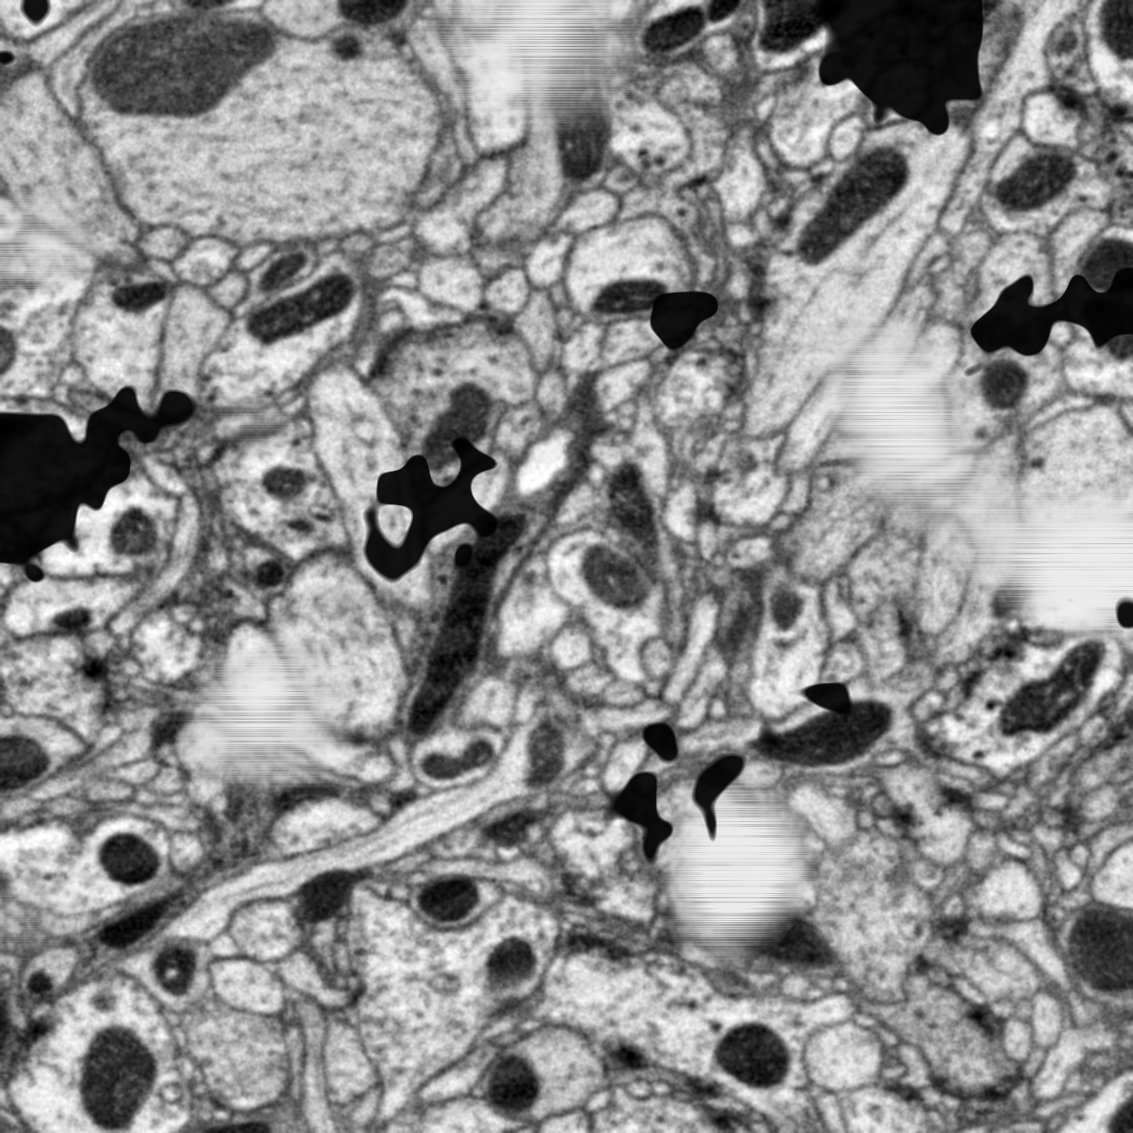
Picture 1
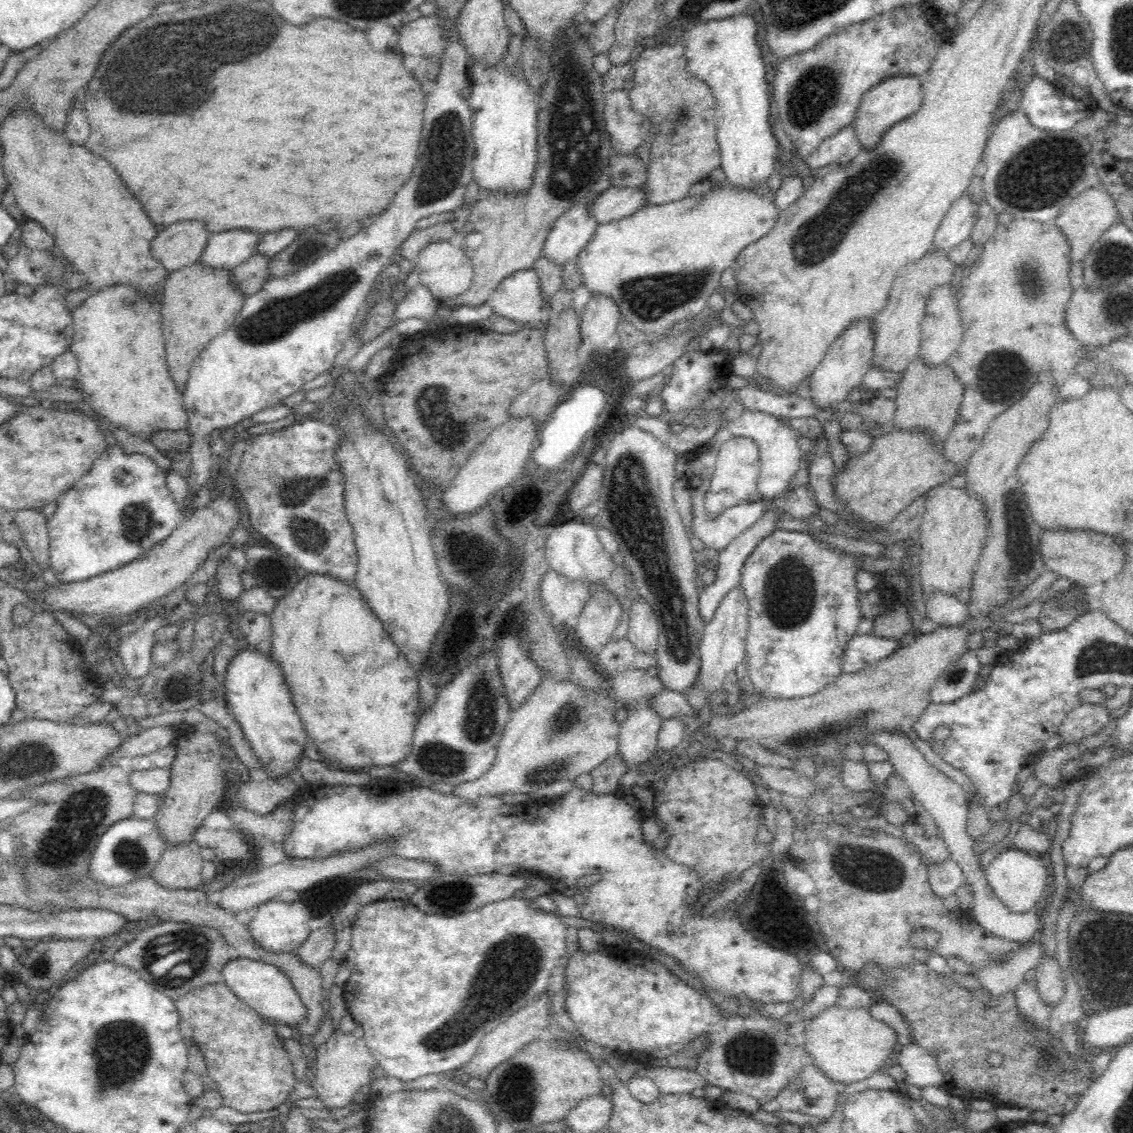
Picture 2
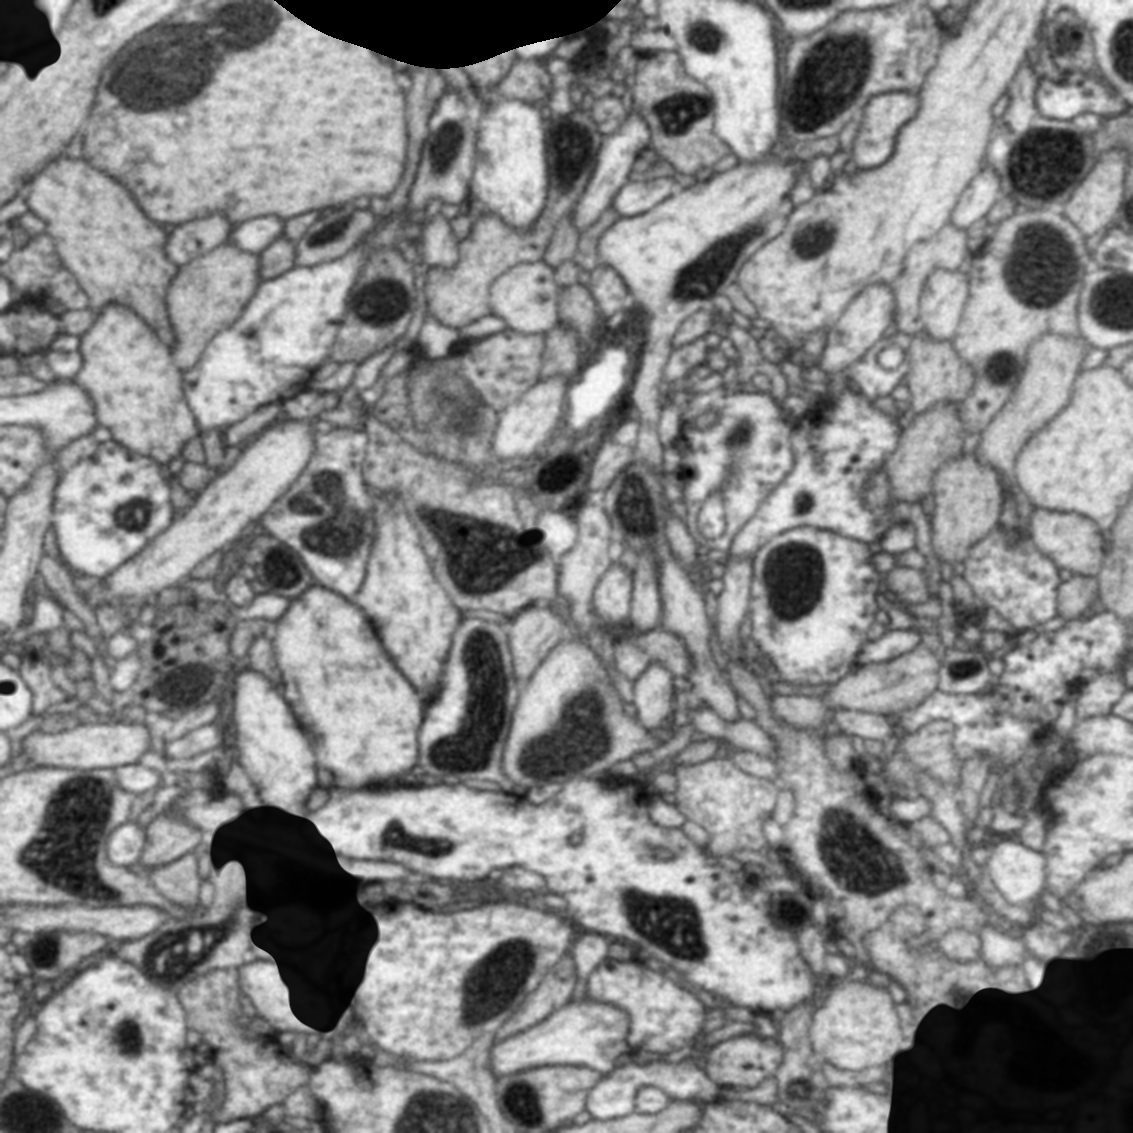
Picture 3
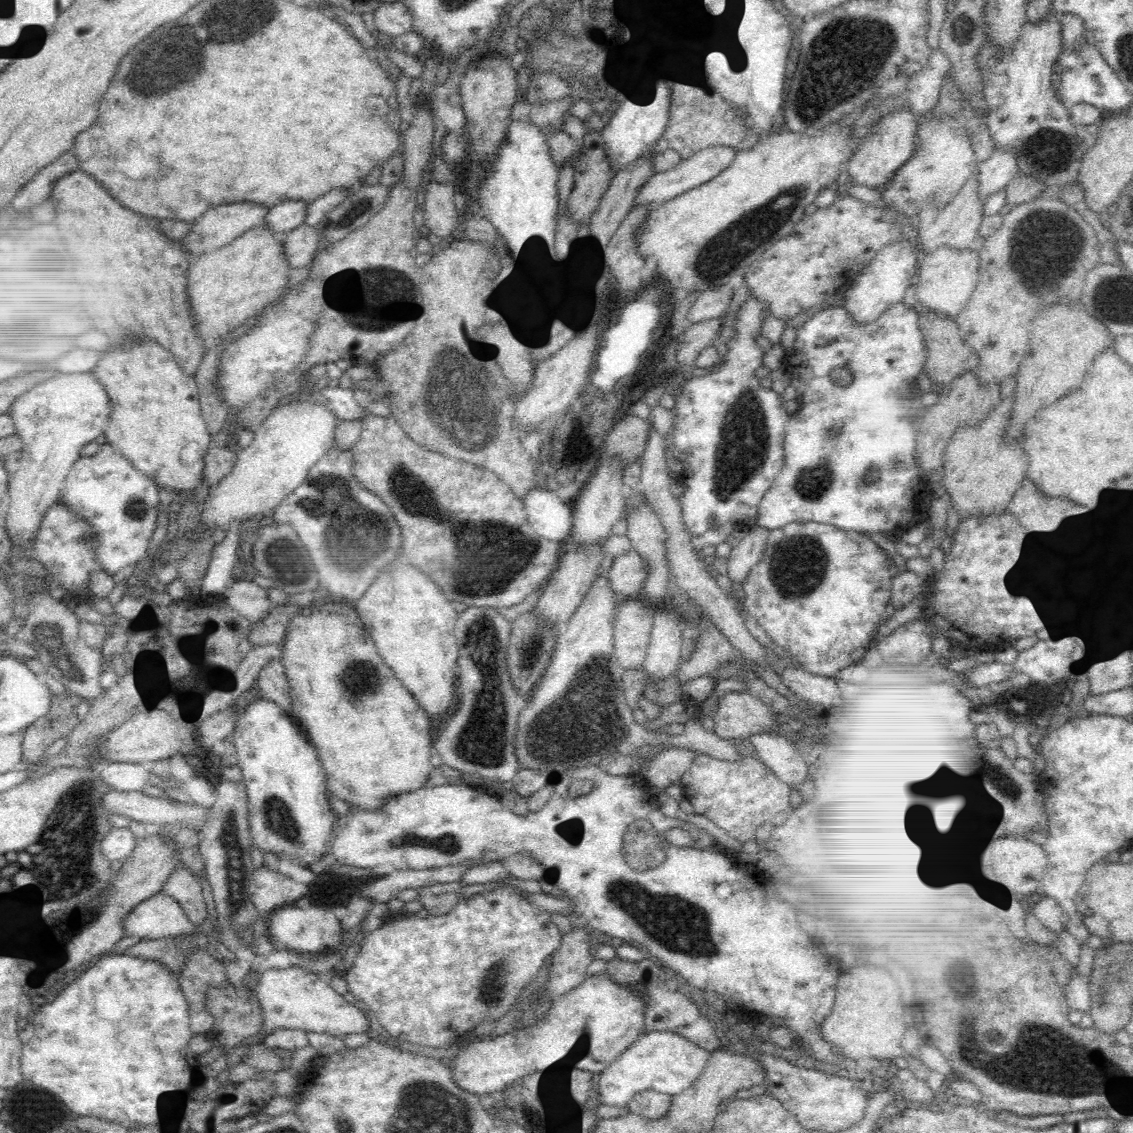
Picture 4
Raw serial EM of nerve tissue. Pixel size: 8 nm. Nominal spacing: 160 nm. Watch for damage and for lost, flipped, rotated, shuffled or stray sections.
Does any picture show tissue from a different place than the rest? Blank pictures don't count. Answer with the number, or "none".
none

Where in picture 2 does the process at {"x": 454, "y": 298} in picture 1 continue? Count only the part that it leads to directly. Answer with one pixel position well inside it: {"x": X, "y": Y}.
{"x": 443, "y": 268}

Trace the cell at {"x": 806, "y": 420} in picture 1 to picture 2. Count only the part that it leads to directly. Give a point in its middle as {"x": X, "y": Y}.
{"x": 840, "y": 372}

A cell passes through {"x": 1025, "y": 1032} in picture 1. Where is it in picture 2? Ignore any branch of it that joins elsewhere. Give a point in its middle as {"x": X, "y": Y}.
{"x": 1030, "y": 1005}

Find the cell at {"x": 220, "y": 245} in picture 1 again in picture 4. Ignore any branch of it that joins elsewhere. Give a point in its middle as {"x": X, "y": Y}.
{"x": 283, "y": 217}

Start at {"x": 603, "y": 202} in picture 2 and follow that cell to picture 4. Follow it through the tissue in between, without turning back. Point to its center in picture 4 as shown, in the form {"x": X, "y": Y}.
{"x": 707, "y": 164}

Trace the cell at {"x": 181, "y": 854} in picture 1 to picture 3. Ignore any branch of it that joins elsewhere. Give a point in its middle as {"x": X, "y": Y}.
{"x": 179, "y": 882}

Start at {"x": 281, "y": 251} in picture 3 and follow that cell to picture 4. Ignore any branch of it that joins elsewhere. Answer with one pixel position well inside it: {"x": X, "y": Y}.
{"x": 301, "y": 243}

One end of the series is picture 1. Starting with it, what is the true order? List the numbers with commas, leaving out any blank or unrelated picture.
1, 2, 3, 4

